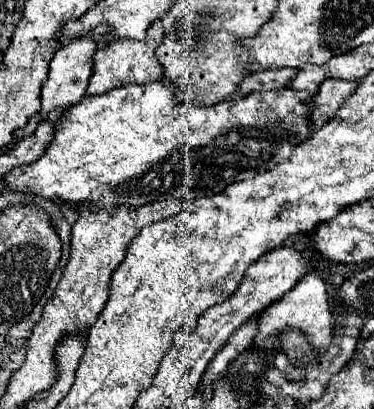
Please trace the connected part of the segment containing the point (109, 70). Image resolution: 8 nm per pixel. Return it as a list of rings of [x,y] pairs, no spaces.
[[[155,21],[147,29],[147,37],[143,41],[117,39],[117,41],[111,41],[109,45],[105,45],[103,49],[99,49],[93,59],[95,65],[93,65],[93,75],[89,79],[87,95],[101,95],[101,93],[107,93],[119,85],[127,85],[127,83],[149,83],[149,81],[161,79],[163,65],[155,57],[155,49],[159,47],[161,41],[163,41],[163,23]]]

